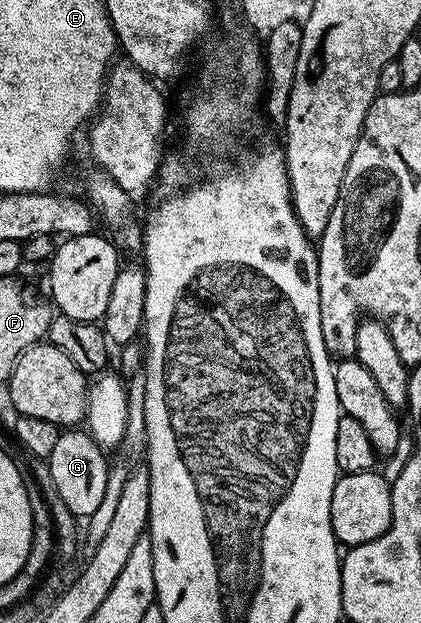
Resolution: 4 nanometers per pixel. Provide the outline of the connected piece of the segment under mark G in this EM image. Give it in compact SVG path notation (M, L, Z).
M85 430L62 431L59 442L55 442L55 450L51 450L51 454L47 457L49 464L47 479L55 482L55 490L59 490L63 506L67 506L67 510L71 510L73 516L88 518L102 505L111 465L110 457L105 456L108 456L106 449Z

